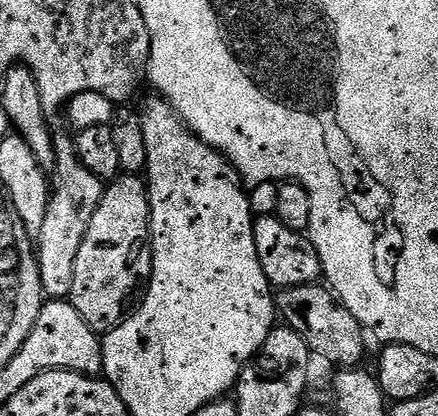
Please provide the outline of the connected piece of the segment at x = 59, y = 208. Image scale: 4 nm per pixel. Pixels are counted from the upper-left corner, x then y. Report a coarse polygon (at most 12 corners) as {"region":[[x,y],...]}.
{"region":[[57,134],[35,252],[45,296],[64,301],[106,183]]}

